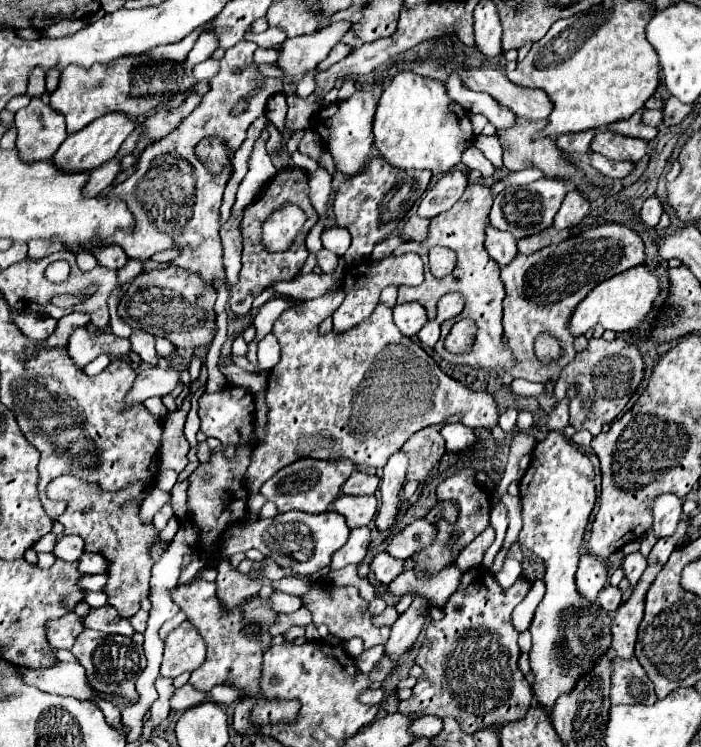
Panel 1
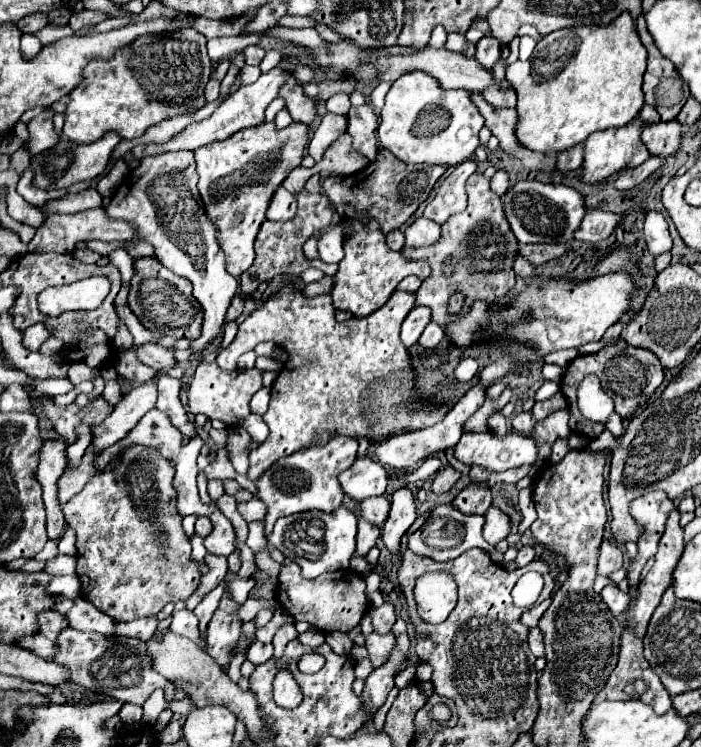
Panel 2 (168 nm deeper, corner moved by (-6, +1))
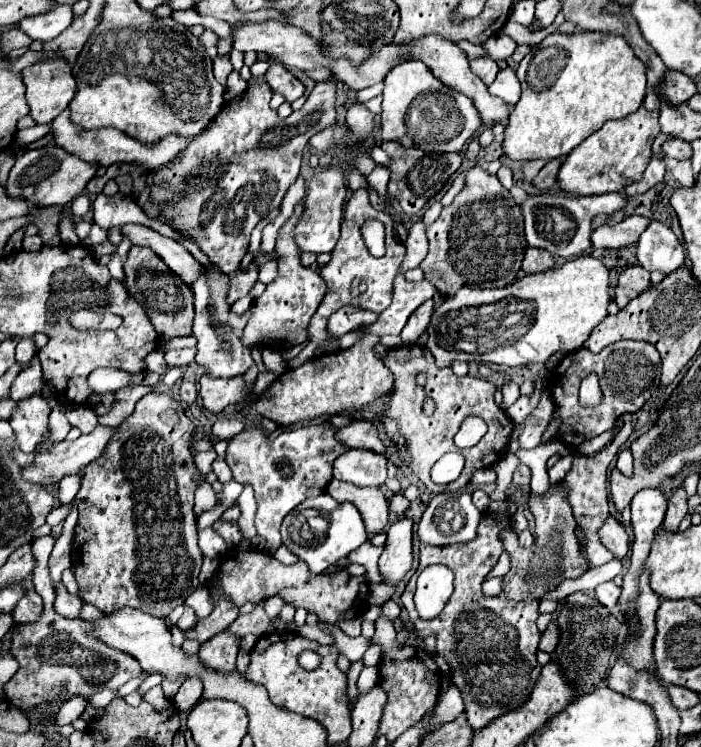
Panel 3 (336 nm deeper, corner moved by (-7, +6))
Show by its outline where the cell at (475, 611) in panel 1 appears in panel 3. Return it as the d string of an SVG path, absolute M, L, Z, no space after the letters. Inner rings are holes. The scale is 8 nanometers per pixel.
M483 511L483 517L479 521L479 531L475 535L475 539L467 541L467 543L455 543L455 545L447 545L447 547L437 547L437 545L427 545L421 543L421 563L419 563L419 571L423 571L427 565L433 563L441 563L445 567L449 567L455 573L455 589L457 589L457 613L441 613L433 619L421 619L417 615L415 603L413 603L413 593L415 593L415 577L409 581L405 593L403 593L403 605L409 613L409 619L413 623L413 627L419 631L421 639L425 639L427 635L437 635L437 655L443 655L447 659L447 663L451 663L453 669L453 679L455 685L463 691L463 699L465 699L465 713L467 713L467 721L473 727L473 731L481 731L491 719L495 719L495 715L503 715L503 711L511 711L515 707L519 707L521 703L527 701L527 695L531 695L533 687L535 687L535 679L539 677L541 665L537 663L537 645L539 645L539 629L535 625L537 621L537 601L525 601L525 603L507 603L501 601L499 597L485 597L481 591L481 583L483 577L493 569L493 565L497 563L499 555L505 551L503 543L501 543L501 529L509 527L509 521L499 525L491 511Z

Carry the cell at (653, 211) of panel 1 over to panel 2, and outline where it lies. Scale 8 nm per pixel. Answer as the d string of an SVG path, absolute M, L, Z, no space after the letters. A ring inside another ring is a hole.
M648 212L646 214L646 222L644 222L644 240L648 244L648 250L658 256L666 250L672 248L672 238L668 232L668 222L662 216L662 212Z

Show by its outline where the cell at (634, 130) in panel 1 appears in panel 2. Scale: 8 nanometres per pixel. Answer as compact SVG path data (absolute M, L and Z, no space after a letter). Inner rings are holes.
M676 120L648 124L642 130L642 142L650 150L650 154L668 156L668 154L674 154L674 150L678 150L682 130L684 130L682 124L678 124Z

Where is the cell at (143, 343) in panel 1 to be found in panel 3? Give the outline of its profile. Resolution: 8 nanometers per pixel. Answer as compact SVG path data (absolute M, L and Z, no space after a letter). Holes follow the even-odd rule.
M203 475L195 477L195 481L199 483L199 487L197 487L197 493L195 493L195 507L193 507L193 511L195 511L195 515L199 517L201 513L205 513L205 511L209 511L211 507L215 507L217 495L215 495L215 491L211 489L211 485L205 481Z

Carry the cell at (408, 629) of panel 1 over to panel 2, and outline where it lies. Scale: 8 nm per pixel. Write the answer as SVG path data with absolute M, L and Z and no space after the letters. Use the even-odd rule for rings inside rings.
M404 632L396 638L394 650L390 652L386 664L382 664L380 668L374 668L374 672L366 678L362 700L372 714L386 702L388 692L394 688L394 676L398 674L398 668L402 666L402 662L408 658L408 648L410 648L410 636Z

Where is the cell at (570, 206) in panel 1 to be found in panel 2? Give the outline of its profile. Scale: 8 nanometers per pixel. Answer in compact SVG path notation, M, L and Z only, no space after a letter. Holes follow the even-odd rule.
M588 208L580 228L574 232L574 238L582 242L600 242L614 232L620 220L622 220L620 214L612 214L600 208Z

